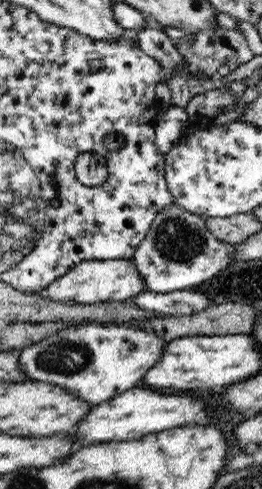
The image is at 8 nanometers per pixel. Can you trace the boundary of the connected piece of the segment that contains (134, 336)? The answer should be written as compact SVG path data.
M90 322L77 329L68 327L59 333L54 333L44 340L36 341L36 344L28 345L19 351L20 371L26 373L26 380L56 385L70 393L72 397L78 397L90 406L106 402L114 396L127 390L140 386L142 376L148 368L152 368L163 356L165 340L160 339L156 333L124 327L117 324L97 324Z

